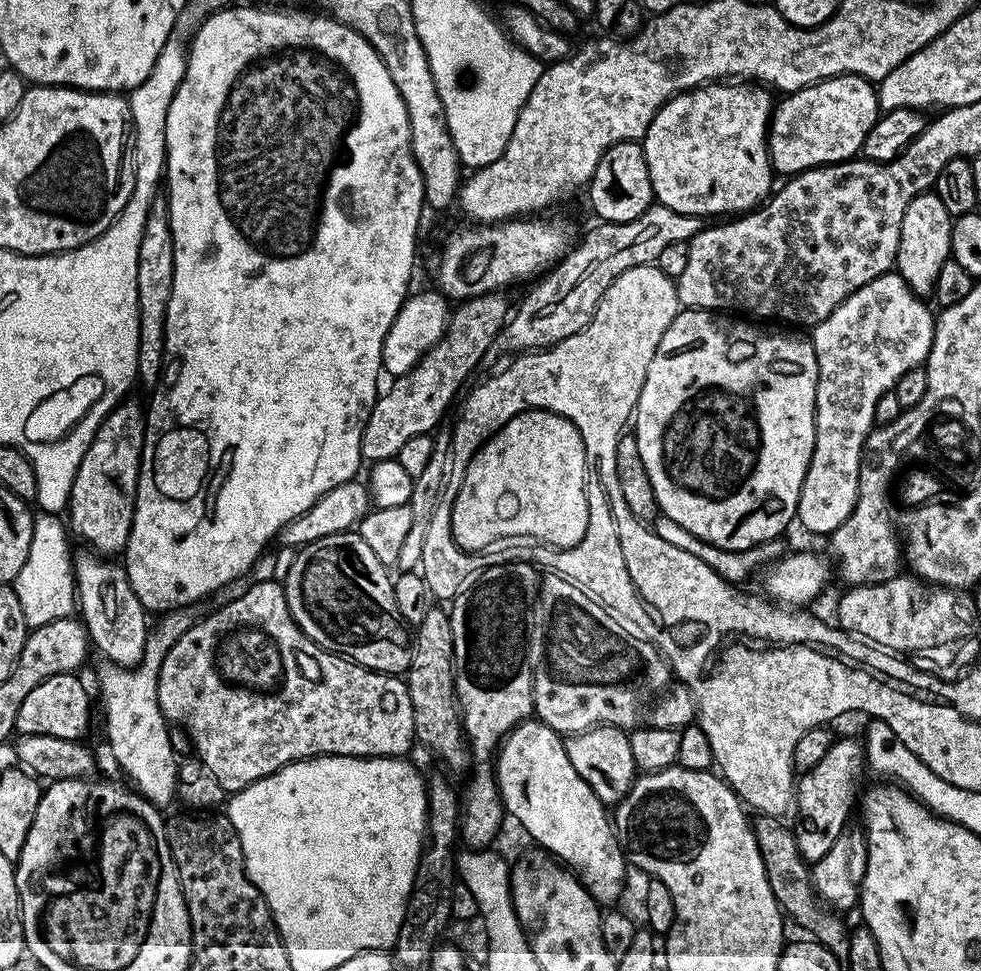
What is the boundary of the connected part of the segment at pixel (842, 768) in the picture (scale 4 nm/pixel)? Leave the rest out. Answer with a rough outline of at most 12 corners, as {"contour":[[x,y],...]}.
{"contour":[[833,739],[799,774],[798,850],[826,858],[849,827],[856,779],[866,772],[859,739]]}

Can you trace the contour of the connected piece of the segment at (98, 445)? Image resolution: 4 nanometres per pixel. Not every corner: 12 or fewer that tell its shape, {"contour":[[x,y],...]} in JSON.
{"contour":[[145,409],[98,426],[70,490],[70,532],[97,554],[128,542]]}

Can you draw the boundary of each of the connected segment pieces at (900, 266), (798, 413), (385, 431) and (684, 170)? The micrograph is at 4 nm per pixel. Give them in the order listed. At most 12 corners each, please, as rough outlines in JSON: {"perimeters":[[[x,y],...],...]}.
{"perimeters":[[[932,190],[902,217],[894,268],[931,297],[953,219]],[[681,310],[634,413],[657,509],[727,552],[785,535],[811,339]],[[503,295],[453,307],[444,337],[383,389],[360,455],[427,436],[506,323]],[[679,92],[642,141],[653,197],[701,218],[774,188],[773,93]]]}

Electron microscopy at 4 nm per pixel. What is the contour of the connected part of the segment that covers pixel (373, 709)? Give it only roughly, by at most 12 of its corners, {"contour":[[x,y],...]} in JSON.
{"contour":[[283,583],[209,611],[158,706],[225,793],[409,755],[399,675],[320,648]]}

